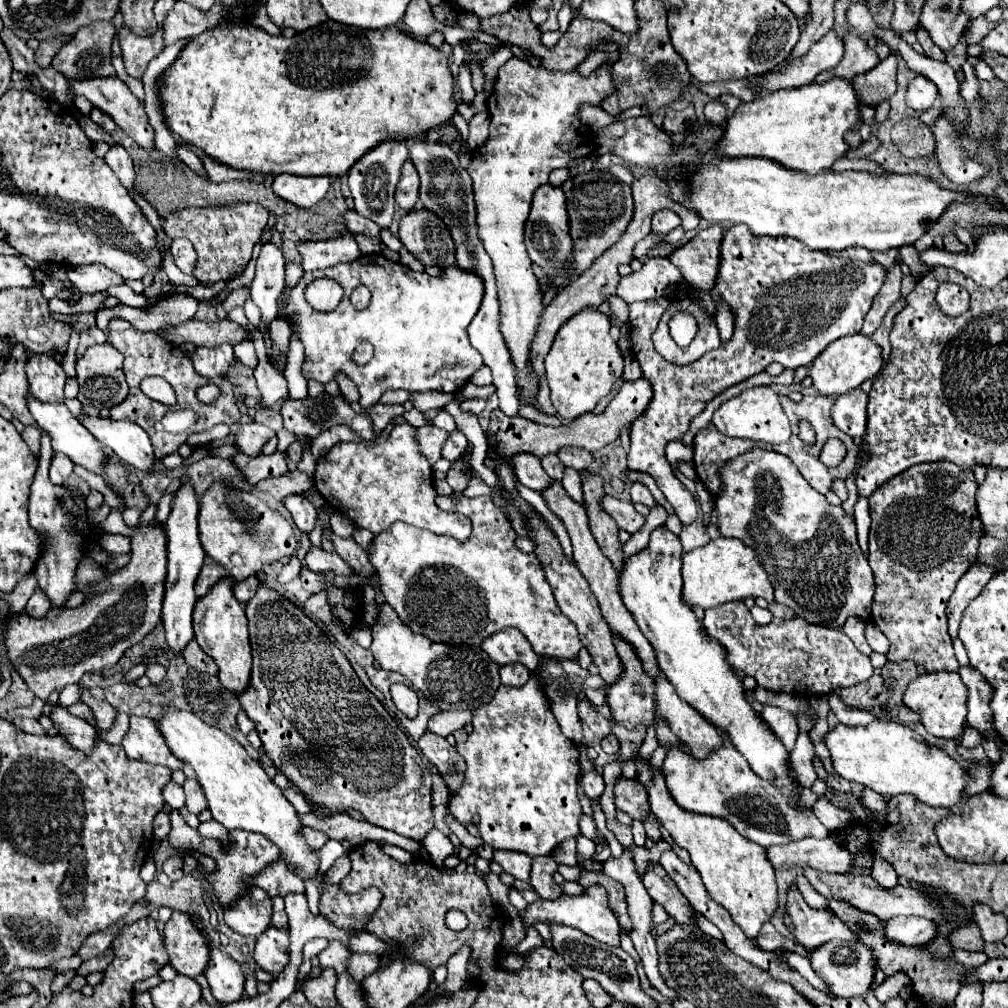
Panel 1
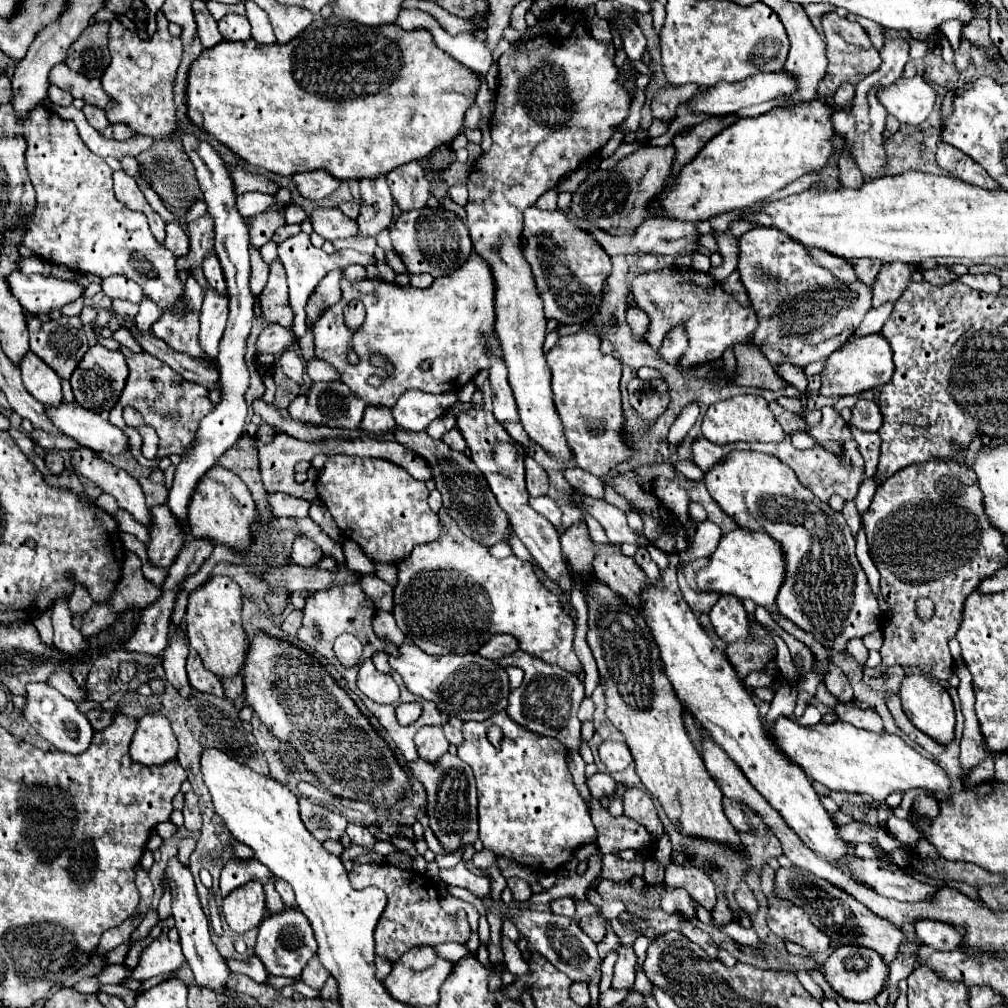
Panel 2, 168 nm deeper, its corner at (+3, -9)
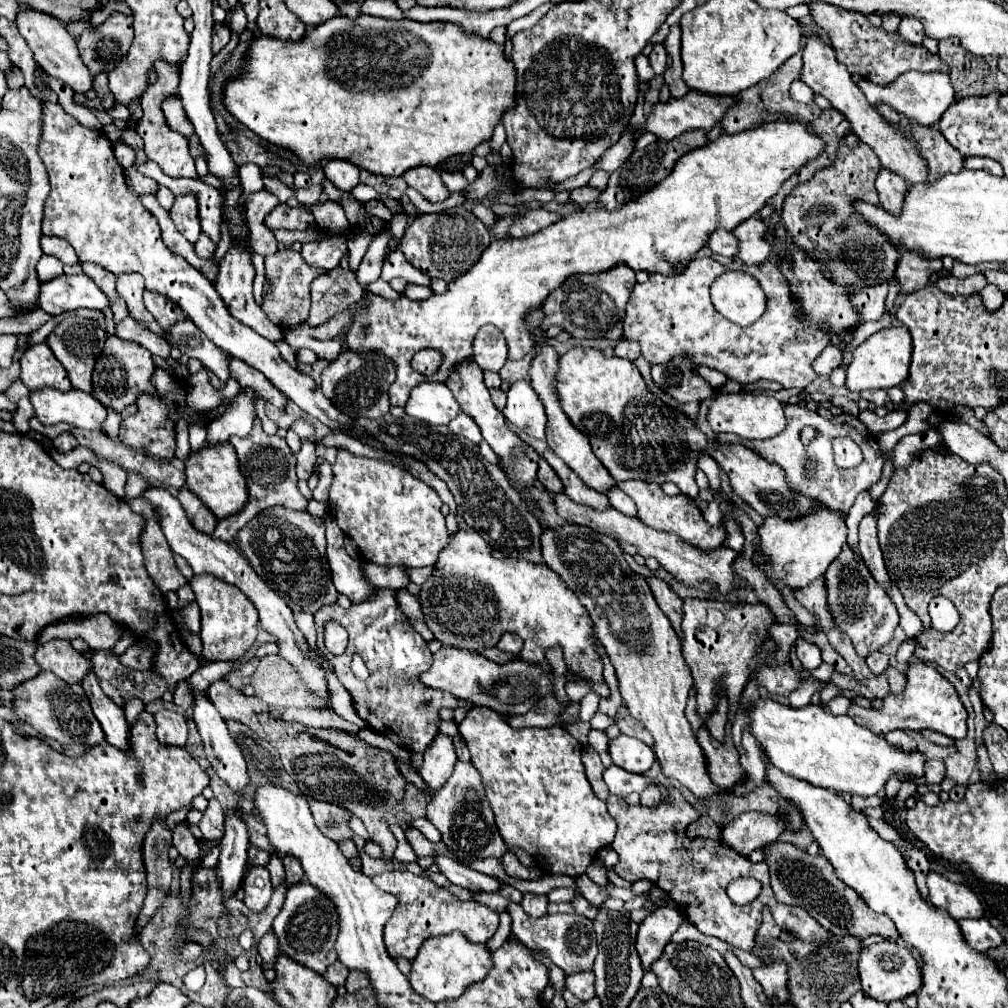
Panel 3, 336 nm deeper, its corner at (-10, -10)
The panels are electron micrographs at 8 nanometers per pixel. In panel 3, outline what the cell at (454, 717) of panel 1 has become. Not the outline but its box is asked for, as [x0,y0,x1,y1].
[418,734,456,790]

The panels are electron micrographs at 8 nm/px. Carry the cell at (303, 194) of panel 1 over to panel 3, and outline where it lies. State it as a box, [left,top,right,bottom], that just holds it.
[324,160,360,192]

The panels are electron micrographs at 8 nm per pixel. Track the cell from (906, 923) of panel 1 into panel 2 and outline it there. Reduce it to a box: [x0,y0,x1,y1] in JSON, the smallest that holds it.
[915,921,961,951]

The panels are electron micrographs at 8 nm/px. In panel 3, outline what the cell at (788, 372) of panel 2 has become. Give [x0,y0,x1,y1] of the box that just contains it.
[814,344,842,374]

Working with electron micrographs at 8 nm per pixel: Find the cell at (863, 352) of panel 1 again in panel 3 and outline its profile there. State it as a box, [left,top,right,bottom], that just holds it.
[846,326,912,392]

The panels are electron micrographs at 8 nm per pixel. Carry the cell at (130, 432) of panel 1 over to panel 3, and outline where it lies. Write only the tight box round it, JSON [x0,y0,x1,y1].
[30,386,106,432]

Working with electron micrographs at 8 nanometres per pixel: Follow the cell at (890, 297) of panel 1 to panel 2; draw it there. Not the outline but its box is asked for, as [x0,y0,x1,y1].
[873,263,911,307]

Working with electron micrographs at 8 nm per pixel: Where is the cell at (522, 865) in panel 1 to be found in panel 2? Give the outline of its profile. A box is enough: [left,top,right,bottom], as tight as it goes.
[507,877,531,901]

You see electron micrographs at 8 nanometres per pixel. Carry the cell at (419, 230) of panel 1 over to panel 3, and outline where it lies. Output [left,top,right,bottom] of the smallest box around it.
[400,206,492,282]

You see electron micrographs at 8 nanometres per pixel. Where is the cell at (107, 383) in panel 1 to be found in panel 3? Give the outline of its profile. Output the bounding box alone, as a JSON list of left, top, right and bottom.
[94,336,156,412]

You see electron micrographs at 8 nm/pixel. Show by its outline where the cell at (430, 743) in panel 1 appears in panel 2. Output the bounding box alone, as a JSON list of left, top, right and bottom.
[411,753,477,853]

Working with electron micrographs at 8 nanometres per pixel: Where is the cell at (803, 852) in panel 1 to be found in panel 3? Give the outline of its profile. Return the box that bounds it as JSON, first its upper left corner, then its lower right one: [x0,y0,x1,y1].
[928,872,984,920]

